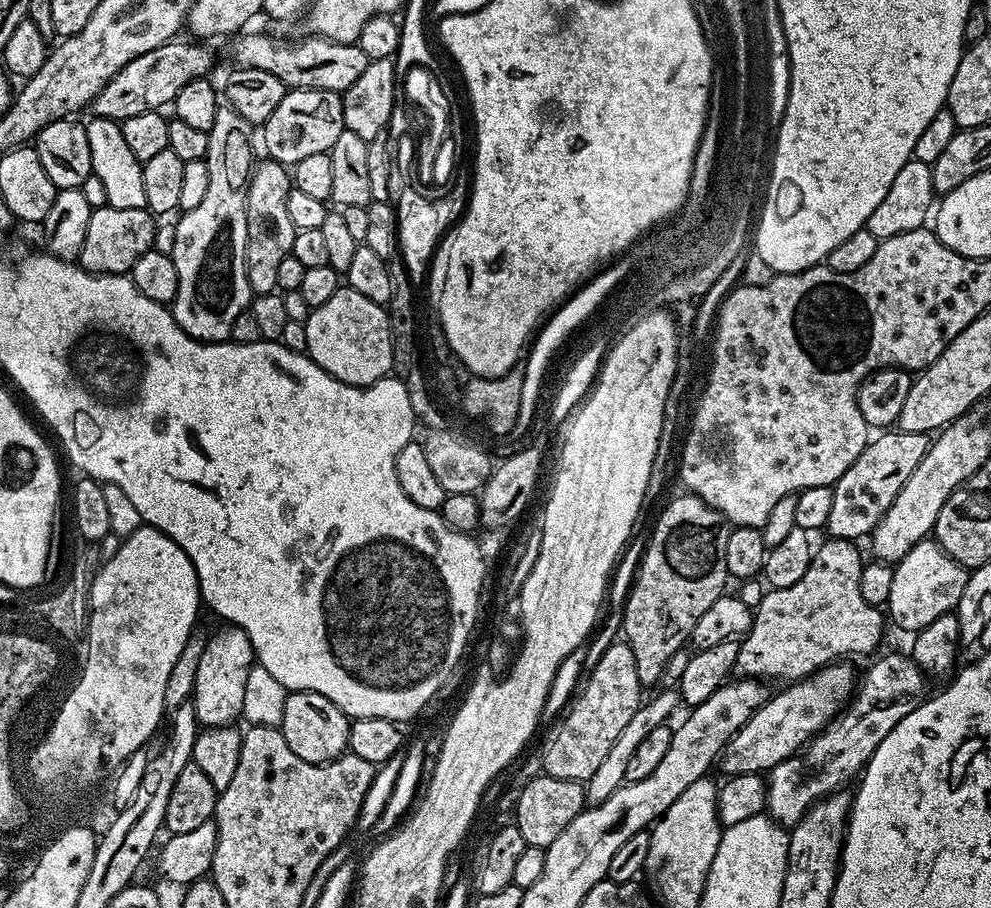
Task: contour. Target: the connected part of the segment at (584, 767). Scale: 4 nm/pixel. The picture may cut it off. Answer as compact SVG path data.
M626 642L619 643L610 645L597 658L580 697L569 706L568 713L565 714L564 721L557 726L556 732L549 734L548 745L540 756L541 762L544 763L543 775L586 782L594 774L594 770L598 770L606 754L610 754L610 746L614 746L614 741L617 740L618 734L622 734L626 722L630 722L630 718L634 718L634 714L640 709L642 685L638 678L638 666L634 666L634 650L630 650Z

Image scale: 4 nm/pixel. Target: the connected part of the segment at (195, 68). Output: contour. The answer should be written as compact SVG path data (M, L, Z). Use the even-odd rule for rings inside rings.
M169 42L126 62L106 86L97 94L90 105L92 116L122 121L134 118L134 114L146 114L163 109L163 104L171 105L178 90L191 80L203 80L212 68L212 52L204 44L176 44Z

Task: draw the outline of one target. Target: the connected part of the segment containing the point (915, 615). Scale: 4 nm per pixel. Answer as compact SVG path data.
M935 539L919 540L912 549L897 560L892 573L894 583L890 585L890 598L886 605L887 615L908 634L921 632L934 618L949 615L959 605L962 590L968 581L969 569L964 568Z

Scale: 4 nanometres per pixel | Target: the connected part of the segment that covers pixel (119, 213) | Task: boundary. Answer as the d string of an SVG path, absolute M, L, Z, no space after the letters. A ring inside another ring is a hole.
M94 208L90 214L90 227L86 230L86 242L78 261L87 272L97 274L128 274L134 262L146 254L156 240L157 221L147 208L118 210L117 208Z

